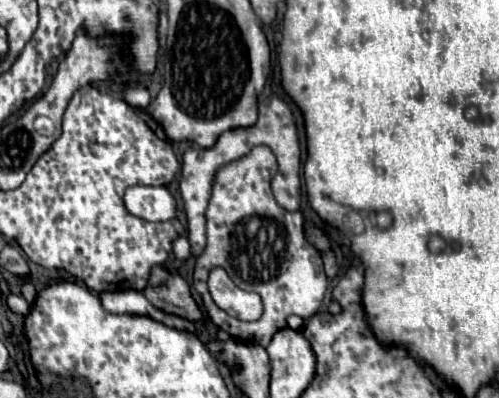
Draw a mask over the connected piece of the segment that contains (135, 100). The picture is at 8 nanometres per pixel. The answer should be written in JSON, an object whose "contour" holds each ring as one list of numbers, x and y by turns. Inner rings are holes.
{"contour":[[131,87,127,89,125,93,125,101,133,107,139,107,139,109,145,109,149,105,149,93,145,87]]}

